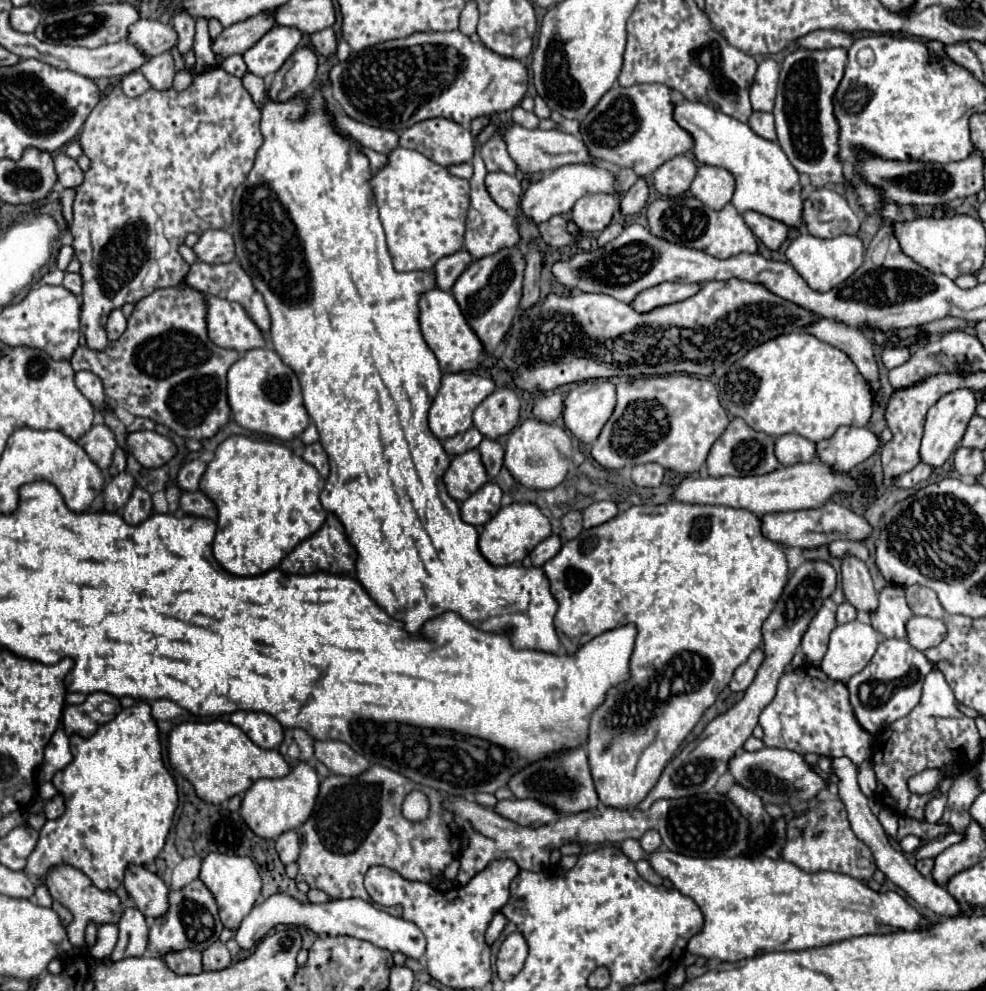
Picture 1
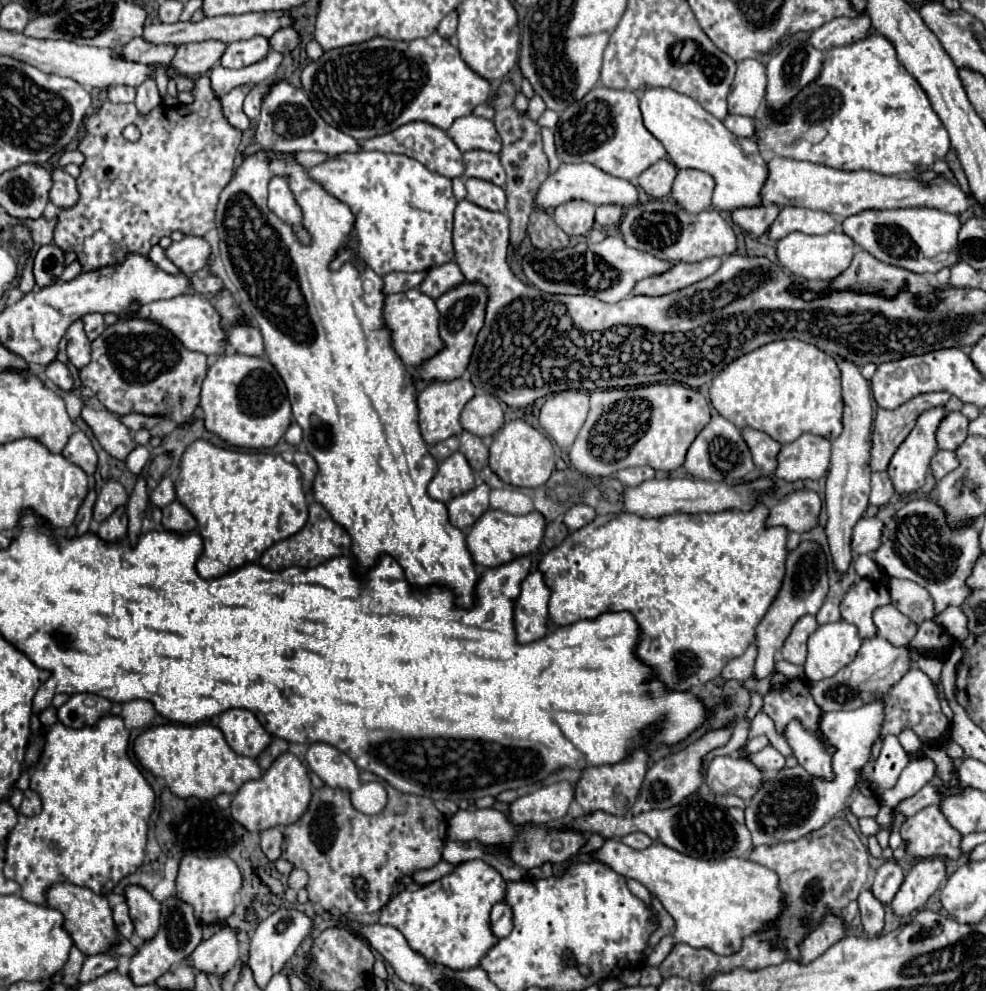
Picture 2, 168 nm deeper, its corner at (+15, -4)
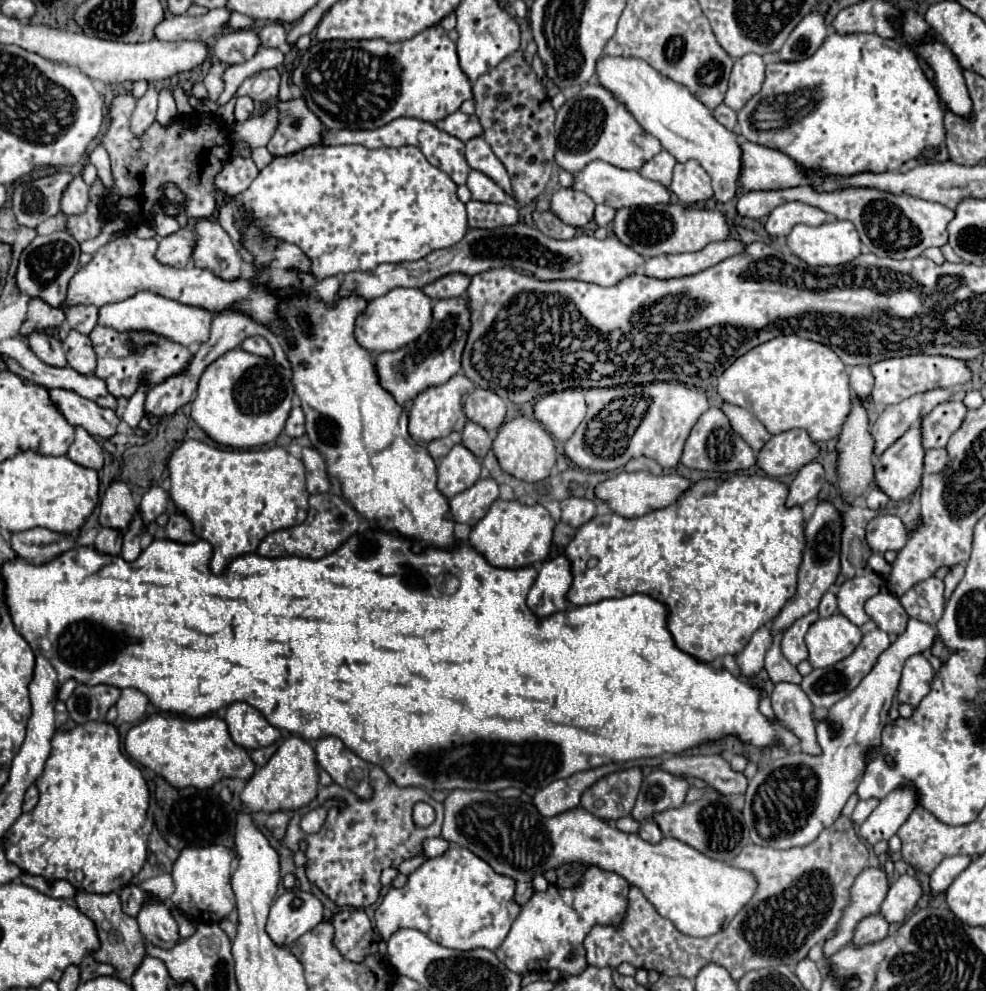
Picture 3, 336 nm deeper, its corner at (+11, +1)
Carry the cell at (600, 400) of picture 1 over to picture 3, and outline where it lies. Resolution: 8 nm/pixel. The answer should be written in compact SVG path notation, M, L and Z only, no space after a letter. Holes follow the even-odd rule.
M566 389L542 397L534 405L534 415L554 439L566 443L586 417L584 389Z

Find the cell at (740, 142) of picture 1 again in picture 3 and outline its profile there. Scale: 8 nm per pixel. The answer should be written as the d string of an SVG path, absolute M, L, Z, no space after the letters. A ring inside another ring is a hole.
M602 57L596 65L600 85L610 89L636 117L642 129L660 139L662 147L676 157L676 161L698 161L714 179L714 199L726 203L736 197L742 173L742 147L738 135L718 123L712 111L700 103L684 85L668 79L652 69L642 59Z

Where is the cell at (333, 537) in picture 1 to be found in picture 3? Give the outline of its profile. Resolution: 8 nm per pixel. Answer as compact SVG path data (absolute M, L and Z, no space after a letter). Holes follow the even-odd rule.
M332 493L310 495L310 511L308 511L306 521L300 525L282 529L282 531L274 531L260 543L258 553L262 557L272 557L272 559L288 557L288 555L320 559L336 551L350 535L356 533L356 529L358 529L358 515L340 495L332 495Z

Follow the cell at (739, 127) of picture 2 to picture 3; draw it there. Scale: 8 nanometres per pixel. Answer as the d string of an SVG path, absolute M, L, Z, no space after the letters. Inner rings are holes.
M720 105L720 107L716 107L712 113L714 113L714 117L716 117L724 127L728 127L728 129L736 129L736 127L738 127L738 115L736 115L736 111L732 111L728 105Z

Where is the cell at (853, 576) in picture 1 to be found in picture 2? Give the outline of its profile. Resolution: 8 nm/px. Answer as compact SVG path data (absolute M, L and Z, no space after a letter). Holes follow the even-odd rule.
M836 358L840 372L842 372L842 400L844 400L844 414L842 414L842 434L832 440L832 458L830 470L826 476L826 512L828 524L826 534L834 558L834 566L840 572L846 572L852 560L852 528L864 516L868 508L870 496L870 430L872 430L872 394L868 380L862 378L860 368L848 360Z

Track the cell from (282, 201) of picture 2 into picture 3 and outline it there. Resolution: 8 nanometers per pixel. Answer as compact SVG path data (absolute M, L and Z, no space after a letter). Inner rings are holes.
M316 145L316 147L306 147L294 155L274 157L274 161L268 167L264 167L260 171L260 175L254 179L254 183L244 193L240 193L234 201L244 203L248 209L252 209L252 213L258 221L256 225L264 227L268 231L268 235L272 235L280 241L288 241L288 243L298 245L312 259L312 273L316 275L316 279L326 279L326 277L340 275L340 273L346 275L352 271L372 271L382 263L416 261L416 259L422 259L424 255L428 255L436 249L448 249L448 247L456 245L468 231L466 209L464 209L464 203L456 197L456 183L450 179L448 173L430 165L418 147L410 147L410 145L398 147L398 149L394 149L394 147L366 149L362 145Z

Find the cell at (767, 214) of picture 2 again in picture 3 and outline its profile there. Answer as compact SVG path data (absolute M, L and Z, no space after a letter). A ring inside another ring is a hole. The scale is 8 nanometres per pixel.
M790 187L790 189L780 189L780 191L746 191L740 199L738 199L738 215L742 217L750 217L750 219L762 219L766 215L770 215L778 205L788 203L788 201L796 201L800 199L802 203L820 207L822 211L826 211L828 215L834 215L836 219L846 219L852 221L858 229L860 241L868 247L870 253L880 255L880 257L892 257L892 259L914 259L920 257L924 253L924 249L928 247L944 247L948 243L948 223L954 219L954 211L940 205L940 203L930 203L930 201L922 201L910 195L890 195L886 191L878 191L878 189L844 189L844 191L834 191L834 193L816 193L812 187Z

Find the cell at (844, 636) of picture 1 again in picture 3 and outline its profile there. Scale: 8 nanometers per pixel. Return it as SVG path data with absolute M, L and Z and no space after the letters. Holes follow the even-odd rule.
M836 613L826 619L818 619L806 633L808 645L808 661L814 669L830 667L854 653L858 643L862 641L860 629L844 619L844 615Z

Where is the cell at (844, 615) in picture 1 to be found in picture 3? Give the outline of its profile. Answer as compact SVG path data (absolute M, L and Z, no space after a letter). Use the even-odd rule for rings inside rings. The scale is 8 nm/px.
M828 591L828 593L822 597L822 601L820 601L818 613L820 613L820 617L832 617L836 611L838 611L838 607L836 607L836 595Z

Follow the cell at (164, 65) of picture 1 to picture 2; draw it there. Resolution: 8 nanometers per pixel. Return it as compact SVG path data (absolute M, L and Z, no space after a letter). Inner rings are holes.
M150 78L146 80L144 84L140 84L136 88L136 108L138 112L144 116L148 114L152 108L160 106L160 96L158 96L158 88L156 88L156 82Z

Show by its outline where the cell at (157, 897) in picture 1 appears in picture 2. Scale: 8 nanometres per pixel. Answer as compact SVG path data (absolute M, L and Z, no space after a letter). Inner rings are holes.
M140 886L126 888L126 902L136 934L142 940L152 940L160 928L160 904L150 896L150 892Z

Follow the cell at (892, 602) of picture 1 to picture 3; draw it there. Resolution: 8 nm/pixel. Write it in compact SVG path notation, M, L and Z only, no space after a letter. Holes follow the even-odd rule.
M858 573L854 579L848 579L838 591L838 611L848 617L854 625L862 627L870 621L870 615L864 611L864 603L882 591L884 579L876 573Z

